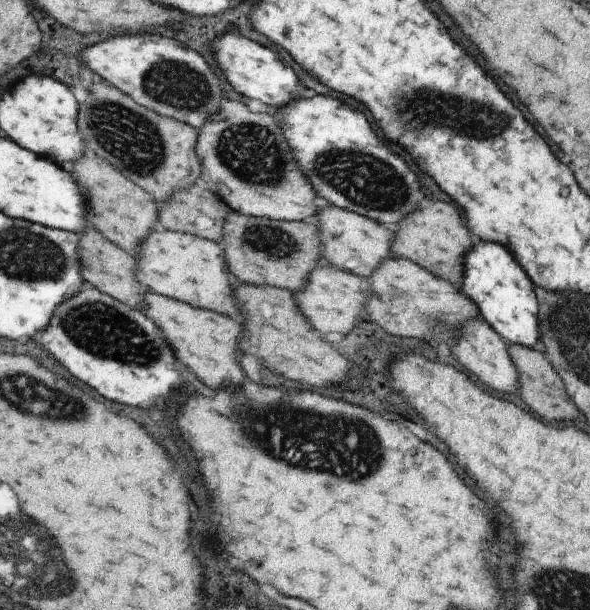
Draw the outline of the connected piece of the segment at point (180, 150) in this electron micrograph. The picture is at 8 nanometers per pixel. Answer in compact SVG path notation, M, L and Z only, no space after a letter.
M99 82L90 87L91 92L79 103L76 111L76 128L81 132L85 145L92 153L138 188L146 191L158 203L167 201L176 189L189 189L199 181L202 165L195 151L197 130L173 118L161 117L146 110L145 107L133 103L129 95L125 95L114 86Z

